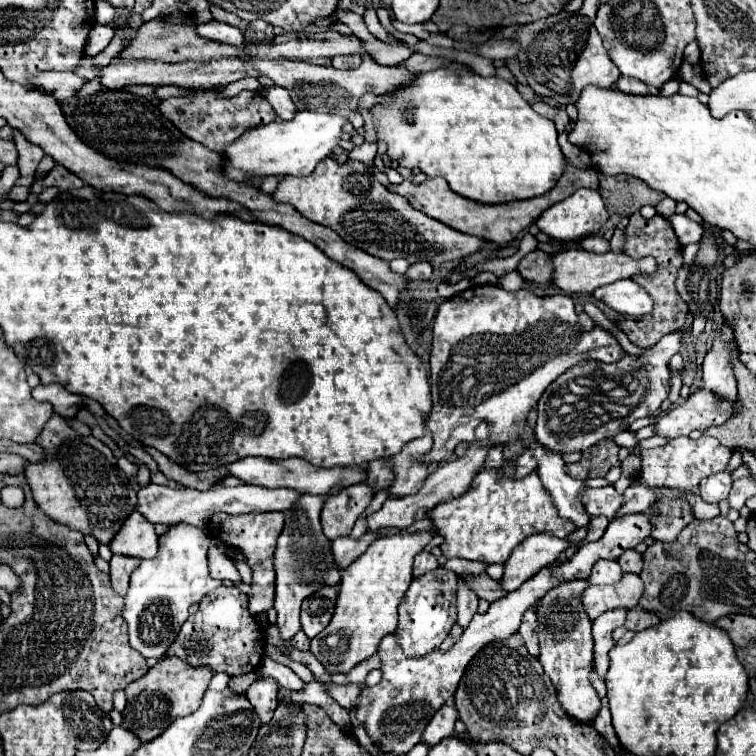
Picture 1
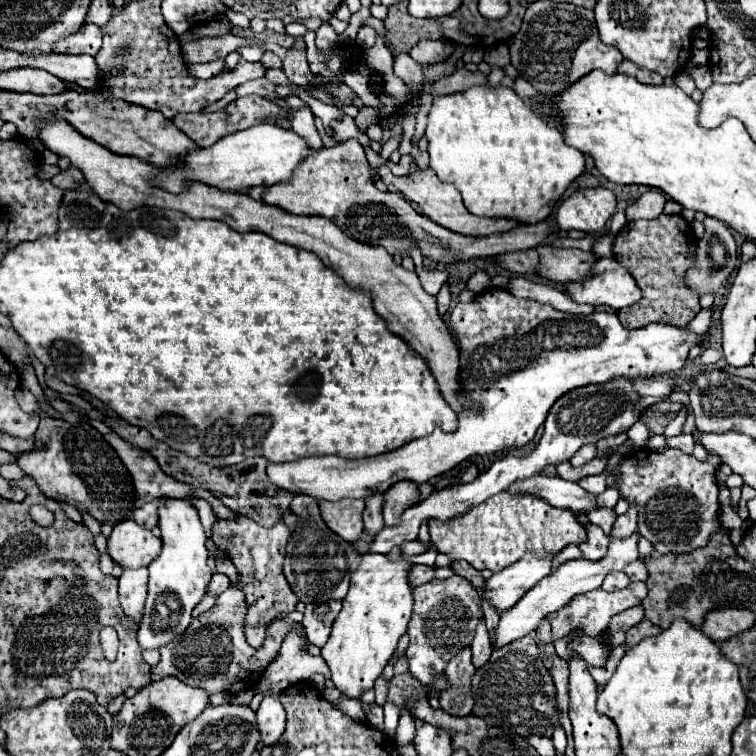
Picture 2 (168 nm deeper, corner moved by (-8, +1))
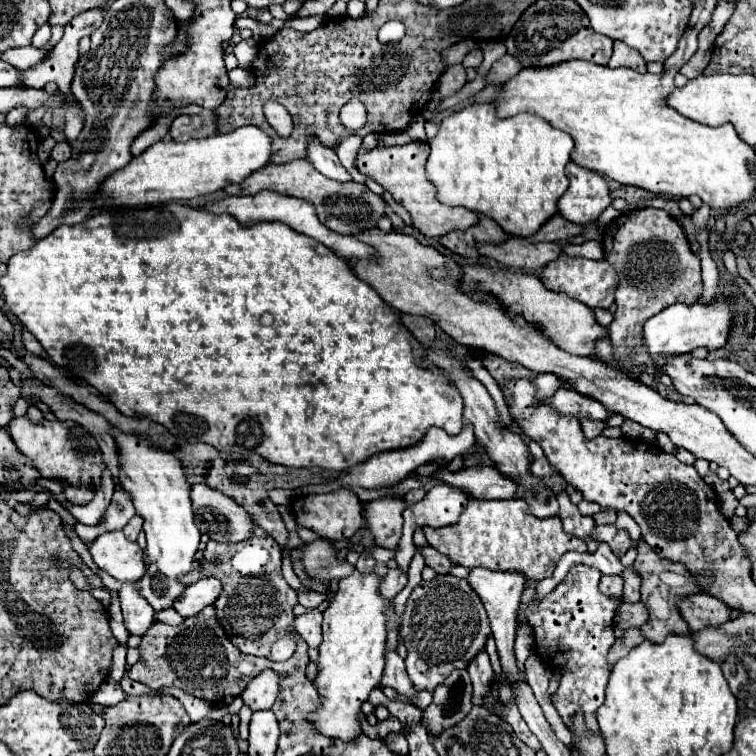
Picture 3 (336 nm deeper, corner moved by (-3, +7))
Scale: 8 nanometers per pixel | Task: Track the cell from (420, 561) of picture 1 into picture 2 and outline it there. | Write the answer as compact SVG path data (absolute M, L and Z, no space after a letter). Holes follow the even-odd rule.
M416 564L412 566L412 574L410 574L410 582L412 586L420 586L424 582L430 582L436 574L436 568L434 566L422 566L422 564Z

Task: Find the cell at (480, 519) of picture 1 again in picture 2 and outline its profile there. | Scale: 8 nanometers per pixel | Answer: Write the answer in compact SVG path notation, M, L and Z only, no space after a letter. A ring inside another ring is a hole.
M504 490L504 492L500 492L500 494L492 496L492 498L488 498L486 502L470 508L464 514L454 516L448 522L428 520L428 528L430 528L430 540L434 542L434 546L436 546L438 552L444 552L450 560L466 560L476 570L488 568L492 572L500 572L502 568L514 564L528 550L540 552L540 554L548 552L548 550L560 552L568 544L580 544L580 542L584 542L584 534L586 534L584 526L576 520L576 514L572 514L570 510L554 508L546 500L536 498L534 494L512 494L508 490Z

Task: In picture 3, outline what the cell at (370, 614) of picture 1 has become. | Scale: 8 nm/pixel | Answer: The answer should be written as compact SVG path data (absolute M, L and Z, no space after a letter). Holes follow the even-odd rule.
M353 572L339 580L339 590L323 612L323 644L319 646L317 678L313 680L321 706L307 714L307 722L323 736L339 738L343 742L357 740L361 734L361 704L367 702L371 690L381 682L387 638L387 600L377 592L381 580L383 578L377 578L375 572Z

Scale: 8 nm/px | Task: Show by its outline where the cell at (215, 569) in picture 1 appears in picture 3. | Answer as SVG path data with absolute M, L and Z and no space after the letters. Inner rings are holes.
M203 578L191 586L187 586L183 590L183 594L175 600L173 608L183 616L183 618L189 618L189 616L195 616L199 614L205 606L213 604L217 600L221 592L221 582L217 578Z

